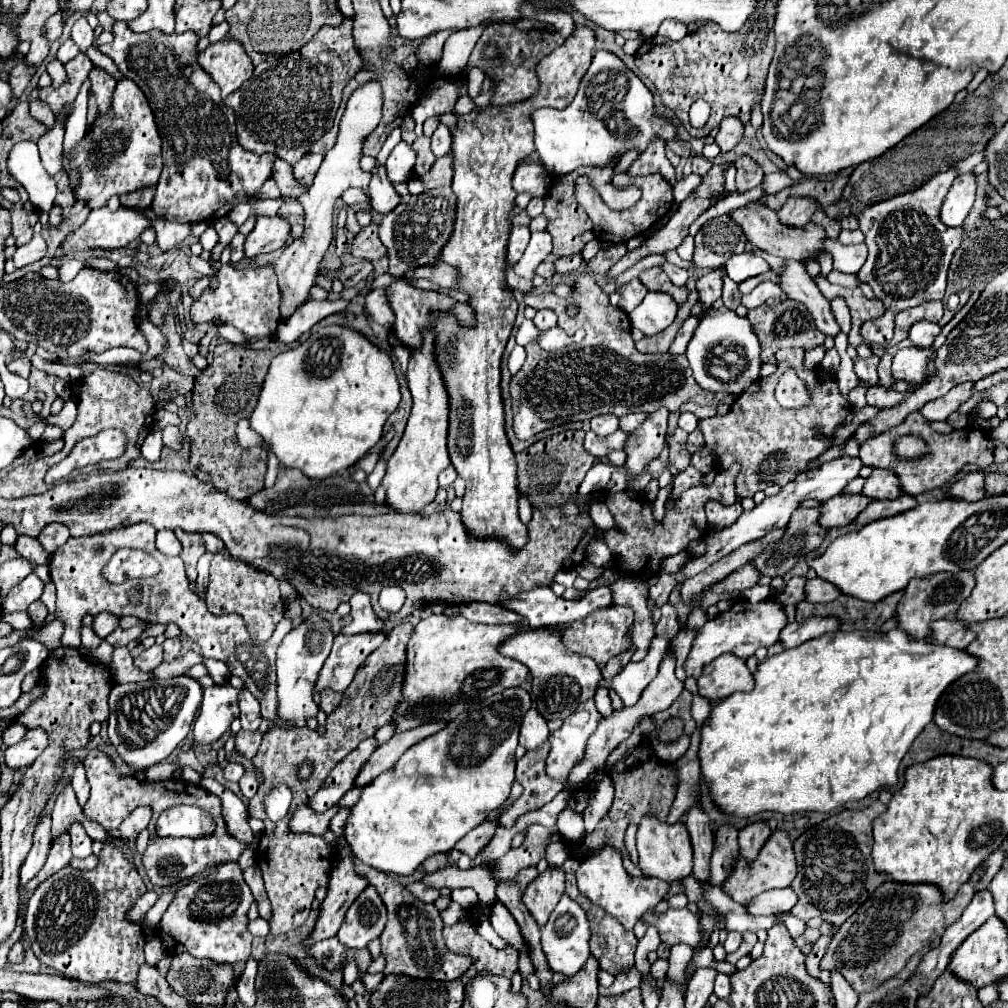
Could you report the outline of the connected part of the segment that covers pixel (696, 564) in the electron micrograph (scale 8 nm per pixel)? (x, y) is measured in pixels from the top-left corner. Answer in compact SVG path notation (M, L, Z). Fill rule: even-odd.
M839 456L839 458L835 458L835 460L829 460L829 462L821 464L819 468L811 468L811 470L799 474L793 482L789 482L787 486L783 486L781 492L779 492L777 496L765 498L765 500L763 500L761 504L757 504L751 512L743 512L743 514L739 516L739 520L737 520L733 526L729 526L729 528L725 528L725 530L721 530L721 532L711 532L709 536L705 536L707 550L705 550L703 556L691 558L691 560L683 566L683 570L681 570L677 576L671 576L671 574L661 572L657 578L651 578L651 580L647 582L647 584L649 584L649 598L653 600L655 608L661 608L663 604L667 604L667 598L669 598L671 590L675 588L675 584L677 584L679 580L685 580L685 578L691 578L691 576L699 574L701 570L709 568L713 562L721 560L725 554L737 550L741 544L747 544L747 542L751 542L751 540L757 540L757 538L765 536L767 532L771 532L773 528L787 526L787 522L789 522L789 518L791 518L791 514L793 514L793 510L797 508L799 502L803 502L803 500L807 500L807 498L813 498L813 500L817 500L817 502L825 502L825 500L829 500L829 498L841 494L841 490L859 474L861 468L863 468L863 464L861 464L861 458L859 458L859 456L857 456L857 458Z

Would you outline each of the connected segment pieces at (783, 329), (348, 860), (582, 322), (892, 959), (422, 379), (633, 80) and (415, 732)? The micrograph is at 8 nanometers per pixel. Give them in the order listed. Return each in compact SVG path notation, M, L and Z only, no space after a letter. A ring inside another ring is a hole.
M783 300L779 304L773 304L773 306L757 306L753 310L749 310L747 314L749 322L753 324L755 328L755 334L759 336L759 342L761 342L761 360L763 362L771 362L775 352L781 350L781 348L805 348L805 350L811 350L815 348L817 344L823 344L821 342L821 334L817 330L817 326L813 324L813 318L809 316L809 310L801 304L801 302L795 302L795 300Z
M345 844L337 852L337 866L331 872L327 898L321 904L321 914L309 938L309 944L335 936L337 928L341 926L345 918L345 912L355 902L355 898L367 888L369 882L363 876L357 876L357 872L353 870L353 864L355 864L353 850L349 848L349 844Z
M583 272L577 282L573 284L573 296L563 302L563 298L557 298L551 292L543 292L539 296L527 296L525 304L533 308L553 308L559 316L559 326L573 336L579 328L585 330L585 338L579 344L569 344L553 354L543 352L537 344L525 346L527 360L523 368L511 378L511 396L513 396L513 428L519 440L527 440L533 434L539 434L543 430L549 430L553 426L559 426L563 422L577 422L577 420L591 420L595 414L615 414L625 416L629 412L649 412L653 406L667 406L669 410L677 410L685 402L693 404L715 404L715 394L709 394L695 384L695 378L691 374L689 362L685 354L673 356L673 354L641 354L635 348L635 342L631 338L631 326L629 316L621 308L615 308L609 304L609 296L599 288L593 274ZM577 304L579 312L575 316L567 314L567 306Z
M979 866L973 872L971 880L951 900L943 900L941 888L937 888L935 884L897 884L895 880L885 880L873 892L873 896L869 896L869 900L865 900L865 904L861 904L861 908L857 908L857 912L853 912L853 916L849 916L845 920L845 924L835 932L835 936L829 942L827 954L821 960L821 968L839 970L857 992L869 992L869 990L877 988L879 984L883 984L885 980L889 980L891 976L901 972L905 968L907 960L915 952L933 944L937 940L937 936L963 914L963 910L969 906L971 898L977 892L977 880L981 880L981 868L983 866Z
M425 330L423 336L423 348L419 352L411 352L409 368L407 368L407 380L409 390L413 396L413 410L407 420L405 434L393 452L393 456L387 460L387 470L383 476L381 486L385 488L385 506L399 514L419 514L423 512L433 500L437 492L437 476L451 464L447 454L447 392L443 386L441 372L437 364L433 362L433 336L429 330Z
M607 50L595 52L595 58L589 66L587 74L581 80L579 92L567 108L535 110L531 120L535 124L535 150L539 152L541 160L545 164L549 164L549 172L557 174L557 176L573 172L579 166L605 166L615 154L627 152L631 148L639 148L643 152L647 148L647 142L655 134L661 136L663 140L671 140L675 136L675 128L665 130L665 134L663 134L663 122L657 118L657 114L653 110L653 96L647 90L647 86L623 64L621 58L617 58L615 54L611 54Z
M433 720L429 724L421 724L417 728L411 728L409 732L399 732L395 734L389 742L381 744L377 748L377 752L373 752L373 756L369 758L369 762L361 768L355 784L357 786L365 786L369 784L373 778L377 778L381 772L387 772L389 768L393 768L393 764L401 758L401 754L411 748L413 744L421 742L423 738L439 732L441 728L445 728L445 720Z

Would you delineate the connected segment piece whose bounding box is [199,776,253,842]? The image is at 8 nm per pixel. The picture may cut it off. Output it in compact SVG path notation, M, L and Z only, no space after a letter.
M205 778L199 782L201 788L205 788L207 792L215 794L221 798L223 804L223 818L227 822L229 832L235 838L241 838L245 842L253 842L253 832L249 828L249 814L247 814L247 806L241 802L241 798L237 794L233 794L229 788L225 788L223 784L219 784L213 778Z

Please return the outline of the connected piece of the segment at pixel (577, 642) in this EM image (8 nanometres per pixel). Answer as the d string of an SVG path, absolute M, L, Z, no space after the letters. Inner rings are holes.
M611 606L611 608L605 608L605 610L597 610L593 612L591 616L587 616L585 620L579 620L579 622L573 622L569 624L569 630L565 632L565 640L563 644L575 652L575 654L581 654L581 656L589 656L597 662L599 668L603 668L607 664L609 658L625 652L629 648L629 642L625 638L627 630L631 628L633 624L633 610L631 608L623 608L623 606Z

